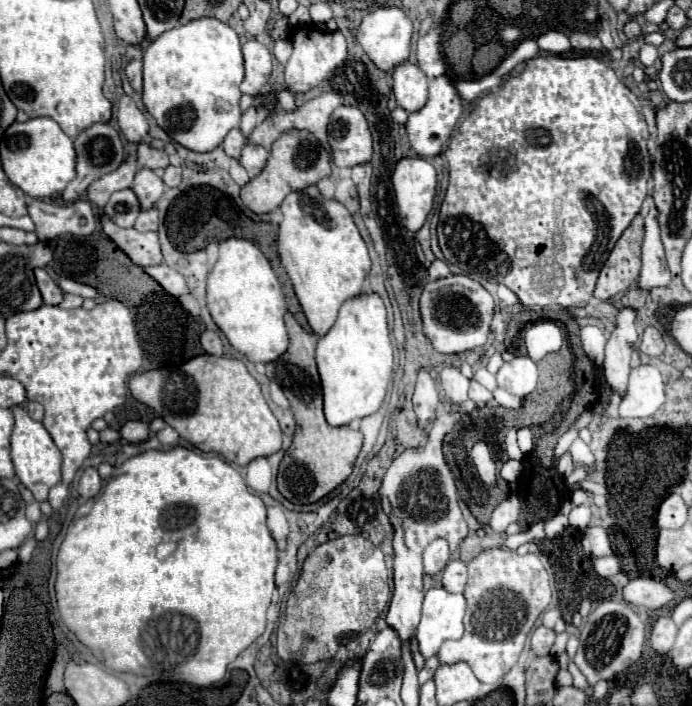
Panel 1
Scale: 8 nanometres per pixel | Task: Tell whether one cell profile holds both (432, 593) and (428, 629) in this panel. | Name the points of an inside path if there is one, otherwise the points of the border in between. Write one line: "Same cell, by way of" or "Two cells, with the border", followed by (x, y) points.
Same cell, by way of (432, 625)

